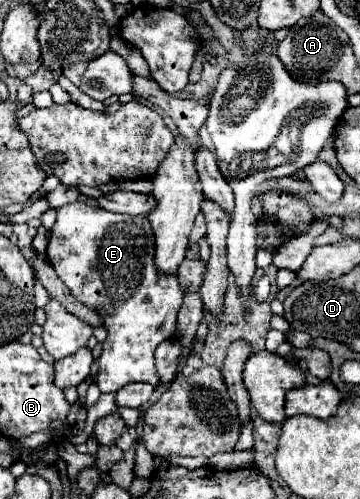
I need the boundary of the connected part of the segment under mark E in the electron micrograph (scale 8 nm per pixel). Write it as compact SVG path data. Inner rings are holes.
M84 202L64 204L58 208L58 220L50 230L50 242L46 256L56 276L68 286L68 290L88 308L102 314L107 340L102 343L98 359L99 370L96 383L100 392L118 392L130 382L148 382L158 386L158 374L154 368L154 350L160 342L174 336L176 314L184 294L180 292L176 278L158 278L154 270L154 234L148 218L130 218L126 214L104 212Z

